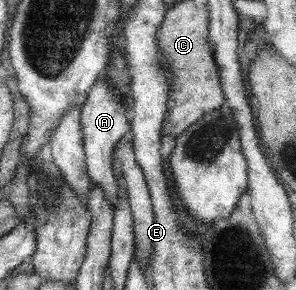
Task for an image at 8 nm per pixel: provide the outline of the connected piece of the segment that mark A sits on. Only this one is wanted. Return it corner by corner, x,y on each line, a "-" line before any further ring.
104,70
98,74
98,79
90,87
84,103
79,108
85,169
87,170
88,178
93,184
99,186
99,189
104,194
104,199
108,201
110,207
113,207
114,203
116,203
119,193
117,187
119,184
111,167
111,156
113,156
115,144
118,143
120,138
129,133
130,128
129,120
127,119
127,107
124,106
125,103
120,101
116,91
108,85
108,77
106,77
106,70

